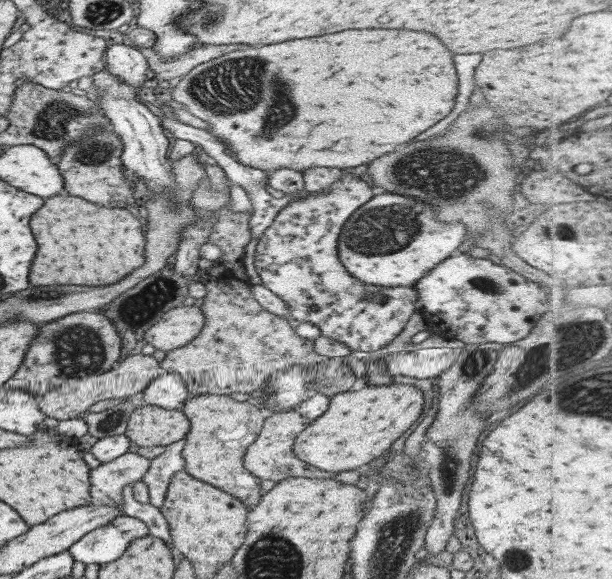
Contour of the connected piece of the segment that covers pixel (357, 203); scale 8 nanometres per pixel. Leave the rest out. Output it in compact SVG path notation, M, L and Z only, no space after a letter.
M343 171L343 177L326 191L306 193L283 207L259 237L253 257L253 265L262 282L261 285L285 303L289 319L294 318L295 323L306 321L316 325L320 336L336 340L350 351L376 351L379 347L384 347L400 333L408 317L416 309L416 292L412 287L380 288L359 283L349 275L338 259L336 244L344 222L372 196L373 189L364 181Z

